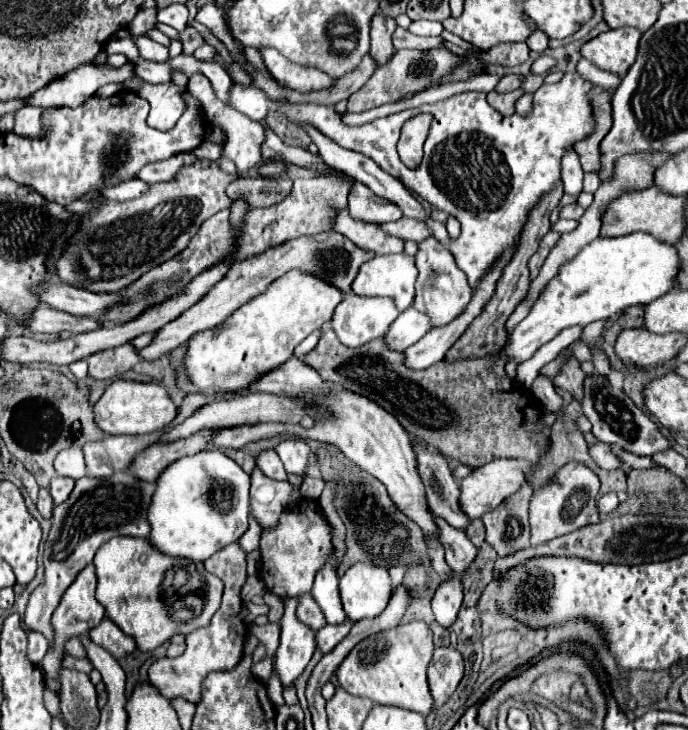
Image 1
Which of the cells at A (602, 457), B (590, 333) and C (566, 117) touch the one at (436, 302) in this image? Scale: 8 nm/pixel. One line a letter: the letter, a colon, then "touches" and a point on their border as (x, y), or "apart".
A: apart
B: apart
C: touches (459, 267)

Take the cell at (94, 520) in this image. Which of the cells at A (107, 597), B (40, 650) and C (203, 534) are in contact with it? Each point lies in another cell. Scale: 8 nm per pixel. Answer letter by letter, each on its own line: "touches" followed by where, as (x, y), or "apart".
A: touches (114, 537)
B: touches (39, 632)
C: touches (146, 511)

